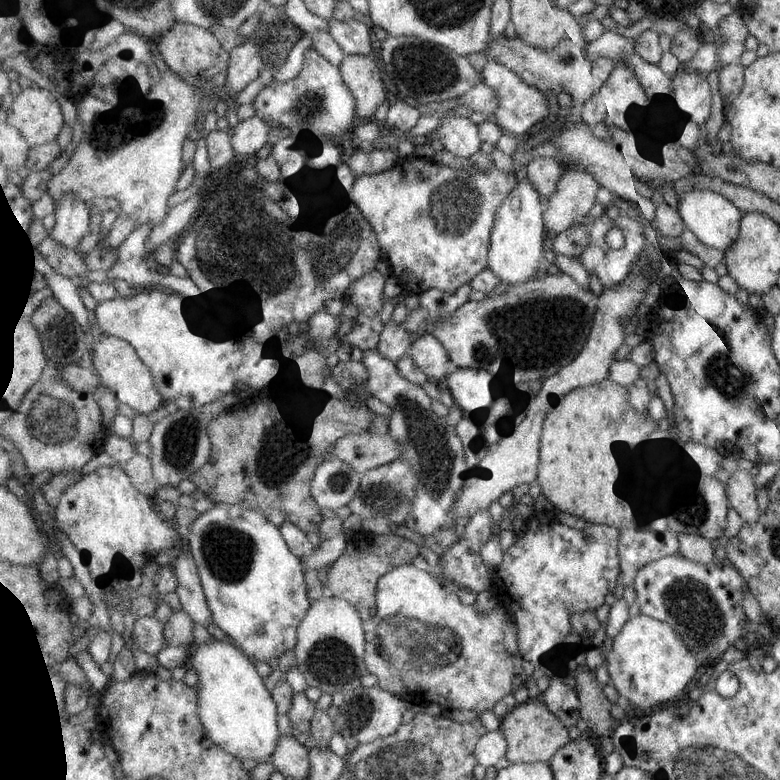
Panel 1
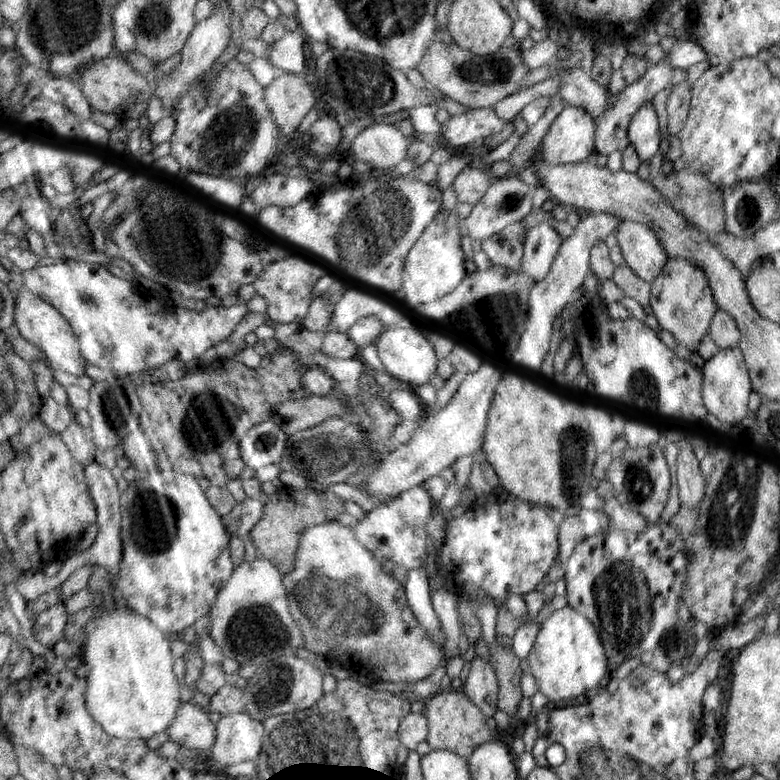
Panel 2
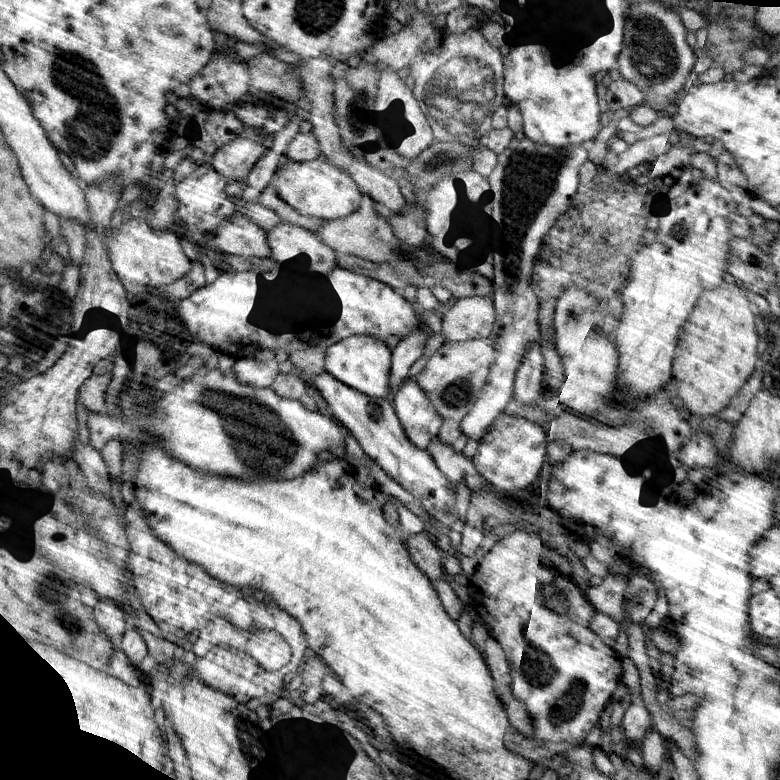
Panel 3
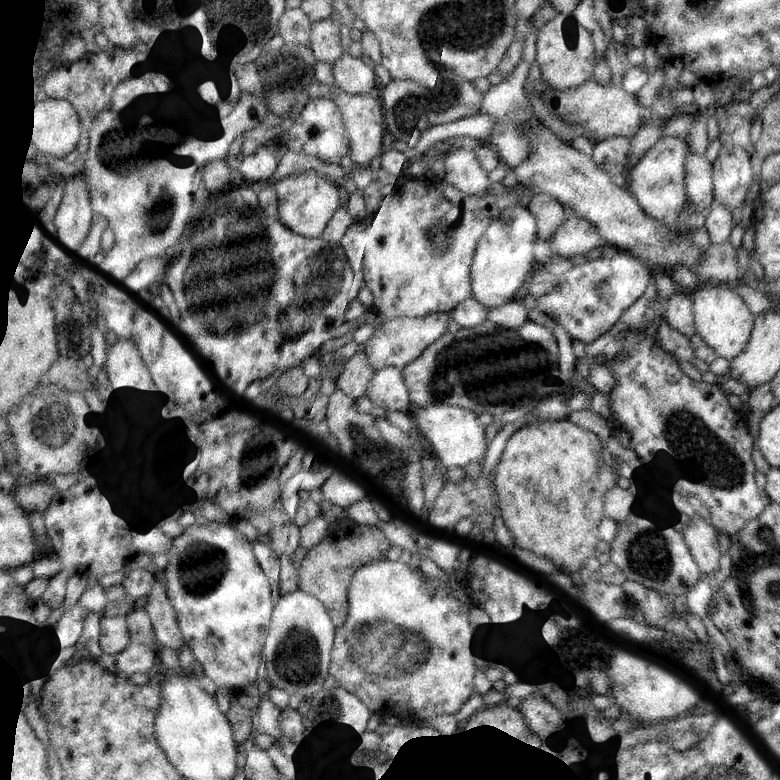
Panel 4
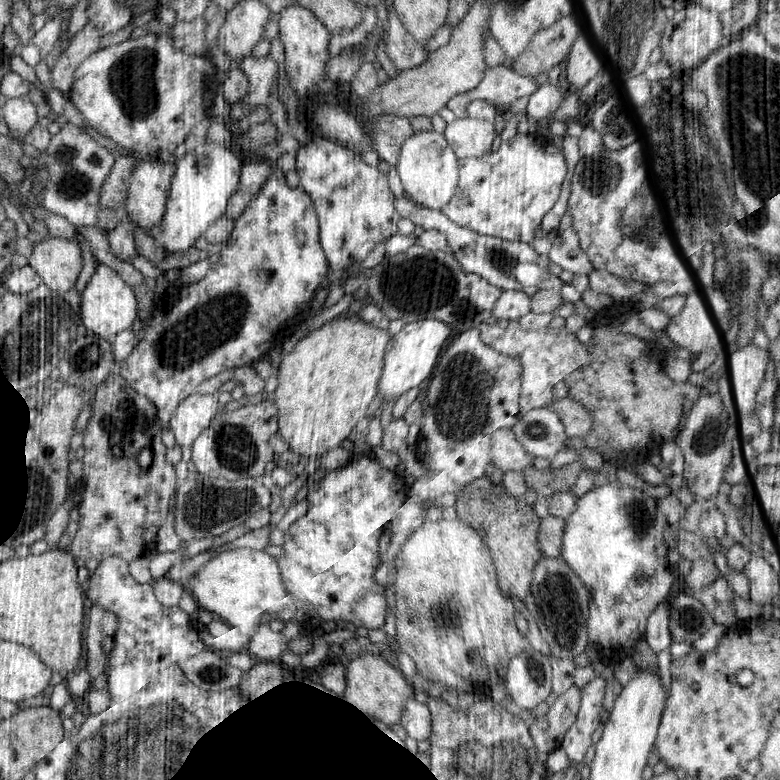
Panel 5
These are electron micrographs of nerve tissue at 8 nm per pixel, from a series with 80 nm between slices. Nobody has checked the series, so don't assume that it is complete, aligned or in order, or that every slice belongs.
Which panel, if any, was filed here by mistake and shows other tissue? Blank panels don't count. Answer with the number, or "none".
3

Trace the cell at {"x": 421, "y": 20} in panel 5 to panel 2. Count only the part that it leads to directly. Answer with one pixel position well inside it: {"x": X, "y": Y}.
{"x": 476, "y": 22}

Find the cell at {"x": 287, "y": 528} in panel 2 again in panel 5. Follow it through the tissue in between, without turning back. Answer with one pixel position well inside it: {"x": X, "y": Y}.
{"x": 505, "y": 527}

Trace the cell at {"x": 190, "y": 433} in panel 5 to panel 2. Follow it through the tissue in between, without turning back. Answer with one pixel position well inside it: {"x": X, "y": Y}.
{"x": 692, "y": 490}

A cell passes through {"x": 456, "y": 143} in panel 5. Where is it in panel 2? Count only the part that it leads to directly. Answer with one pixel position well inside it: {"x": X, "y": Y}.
{"x": 382, "y": 146}

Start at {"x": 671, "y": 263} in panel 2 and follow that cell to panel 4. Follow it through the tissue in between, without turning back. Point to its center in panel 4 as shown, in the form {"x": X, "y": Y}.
{"x": 765, "y": 357}

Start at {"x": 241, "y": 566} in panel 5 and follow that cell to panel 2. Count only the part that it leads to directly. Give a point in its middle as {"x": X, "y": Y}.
{"x": 566, "y": 658}

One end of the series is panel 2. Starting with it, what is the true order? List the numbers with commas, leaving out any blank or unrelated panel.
2, 1, 4, 5

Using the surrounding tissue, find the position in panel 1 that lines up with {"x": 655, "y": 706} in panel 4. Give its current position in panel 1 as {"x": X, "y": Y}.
{"x": 652, "y": 694}

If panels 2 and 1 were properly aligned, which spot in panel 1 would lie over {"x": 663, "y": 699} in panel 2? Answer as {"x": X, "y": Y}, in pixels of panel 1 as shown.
{"x": 758, "y": 695}

